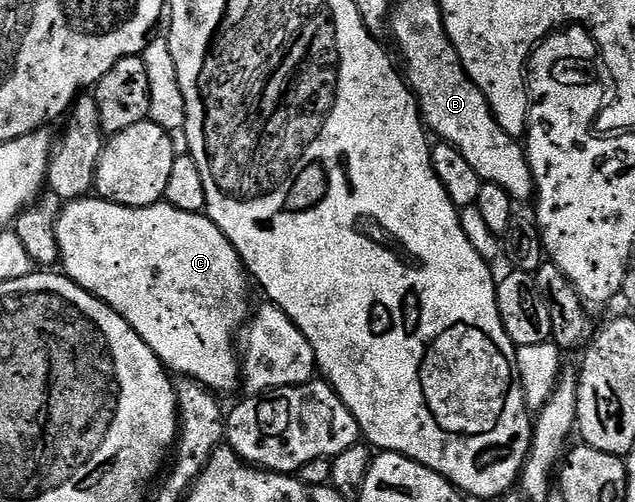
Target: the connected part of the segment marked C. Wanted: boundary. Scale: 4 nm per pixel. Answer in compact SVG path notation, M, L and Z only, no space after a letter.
M84 197L68 202L60 210L55 232L61 267L67 278L109 304L153 349L168 372L196 379L202 387L216 393L240 390L237 336L253 311L251 291L247 288L249 276L237 249L212 219L203 213L185 213L185 209L177 209L166 201L148 207L126 207L108 199Z

